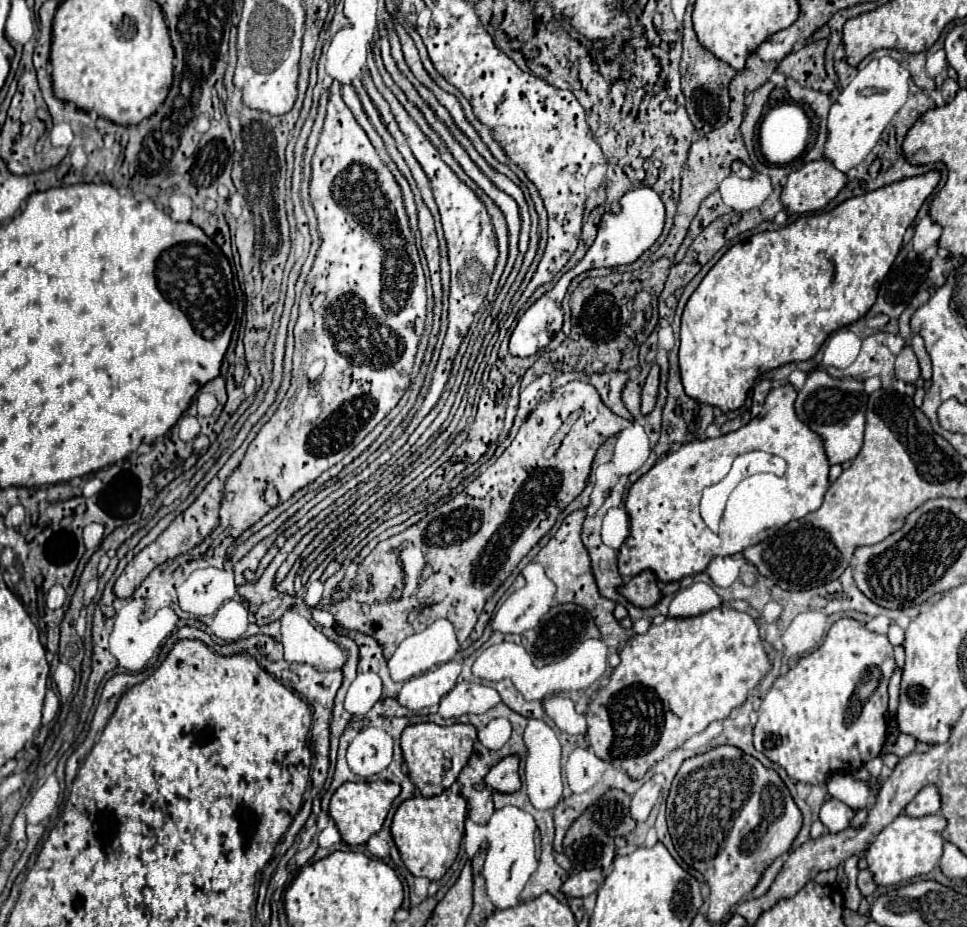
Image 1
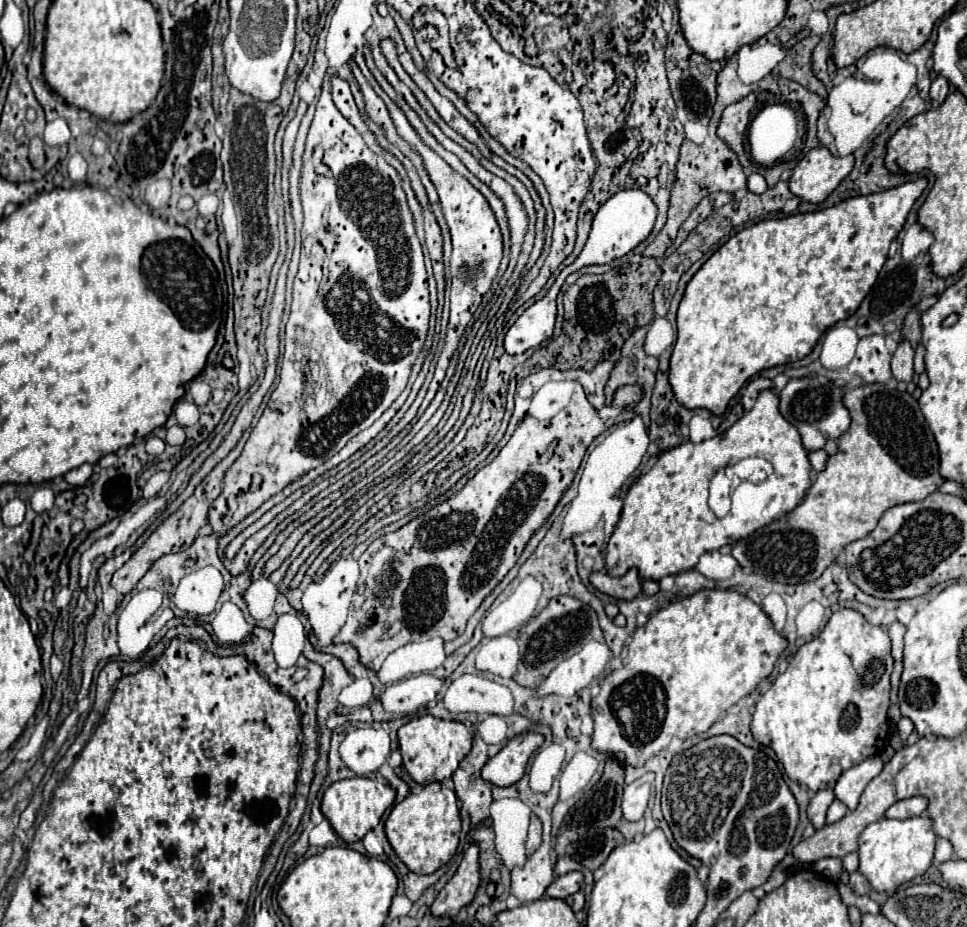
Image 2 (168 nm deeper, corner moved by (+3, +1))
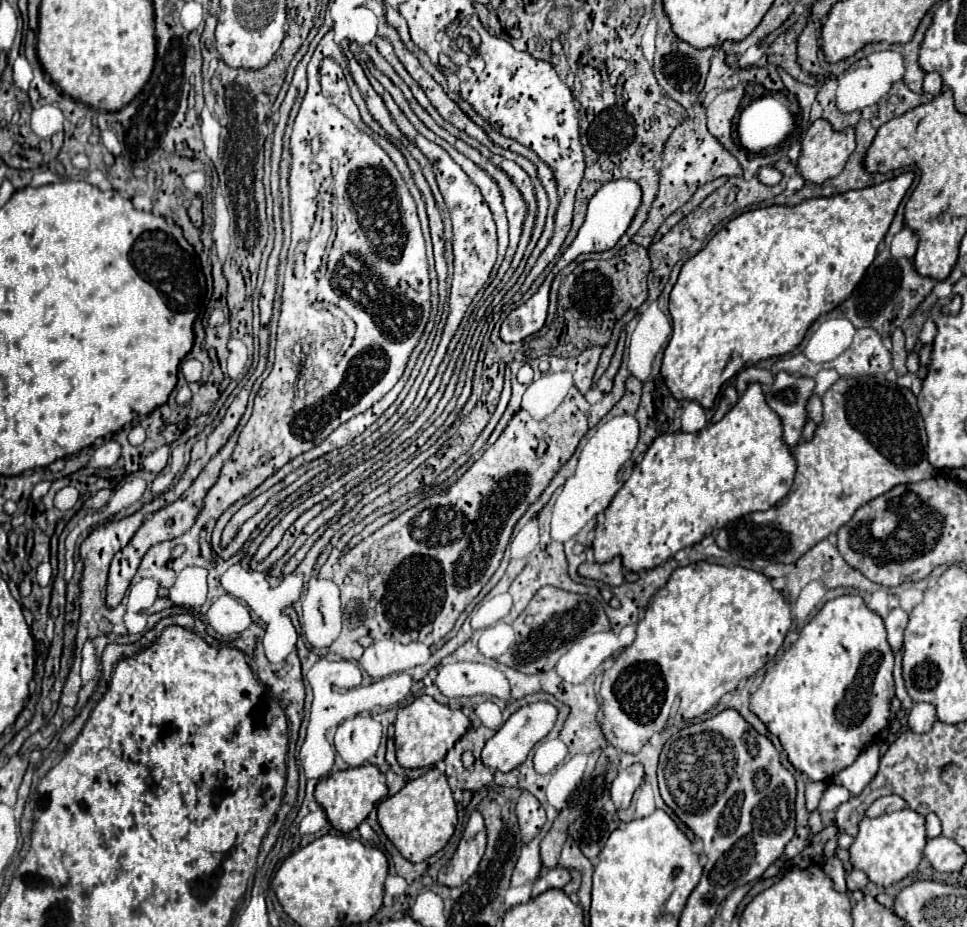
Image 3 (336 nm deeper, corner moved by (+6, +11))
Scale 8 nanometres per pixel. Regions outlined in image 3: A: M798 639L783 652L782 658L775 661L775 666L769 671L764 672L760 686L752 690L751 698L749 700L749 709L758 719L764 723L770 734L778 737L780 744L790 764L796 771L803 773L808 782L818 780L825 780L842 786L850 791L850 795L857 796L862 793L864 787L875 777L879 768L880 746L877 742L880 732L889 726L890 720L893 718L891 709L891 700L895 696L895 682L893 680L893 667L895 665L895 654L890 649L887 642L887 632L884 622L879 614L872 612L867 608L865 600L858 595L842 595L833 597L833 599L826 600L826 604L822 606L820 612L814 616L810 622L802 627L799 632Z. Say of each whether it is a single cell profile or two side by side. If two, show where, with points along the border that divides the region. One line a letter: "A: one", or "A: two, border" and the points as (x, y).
A: two, border (876, 742), (871, 742), (853, 762), (844, 767), (831, 781)

